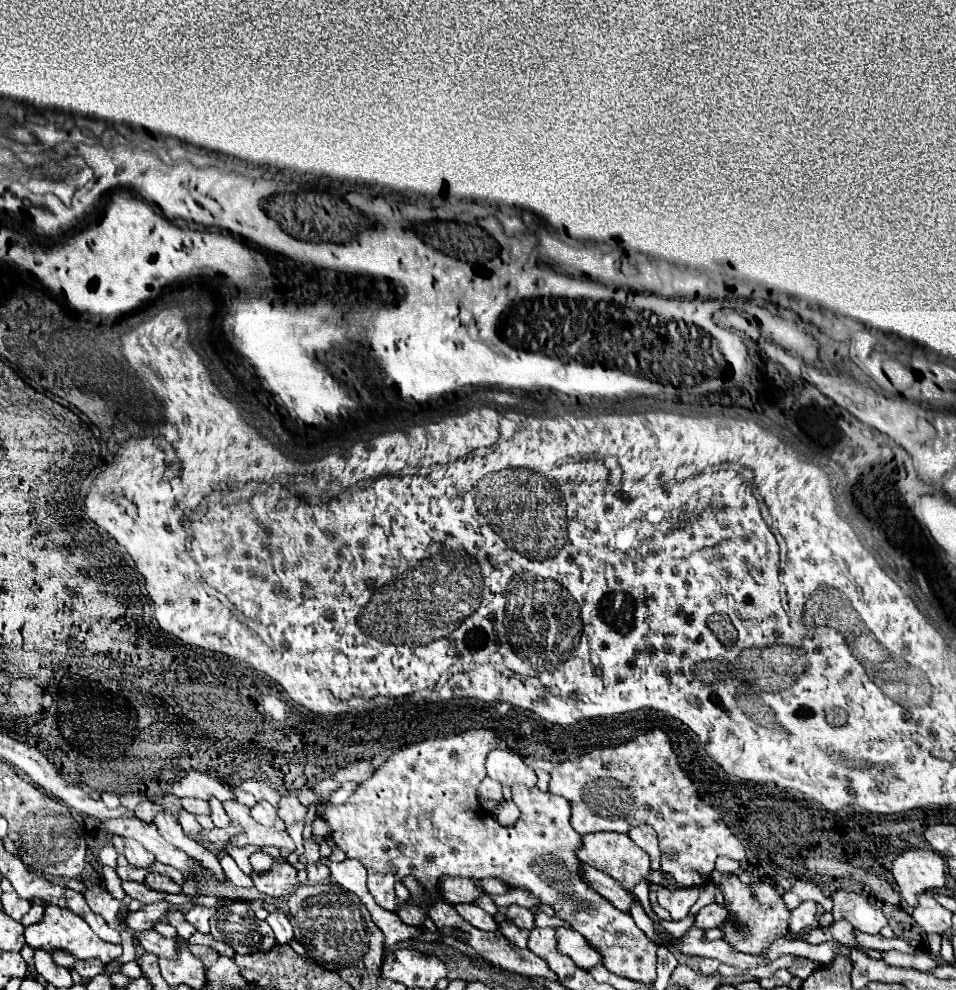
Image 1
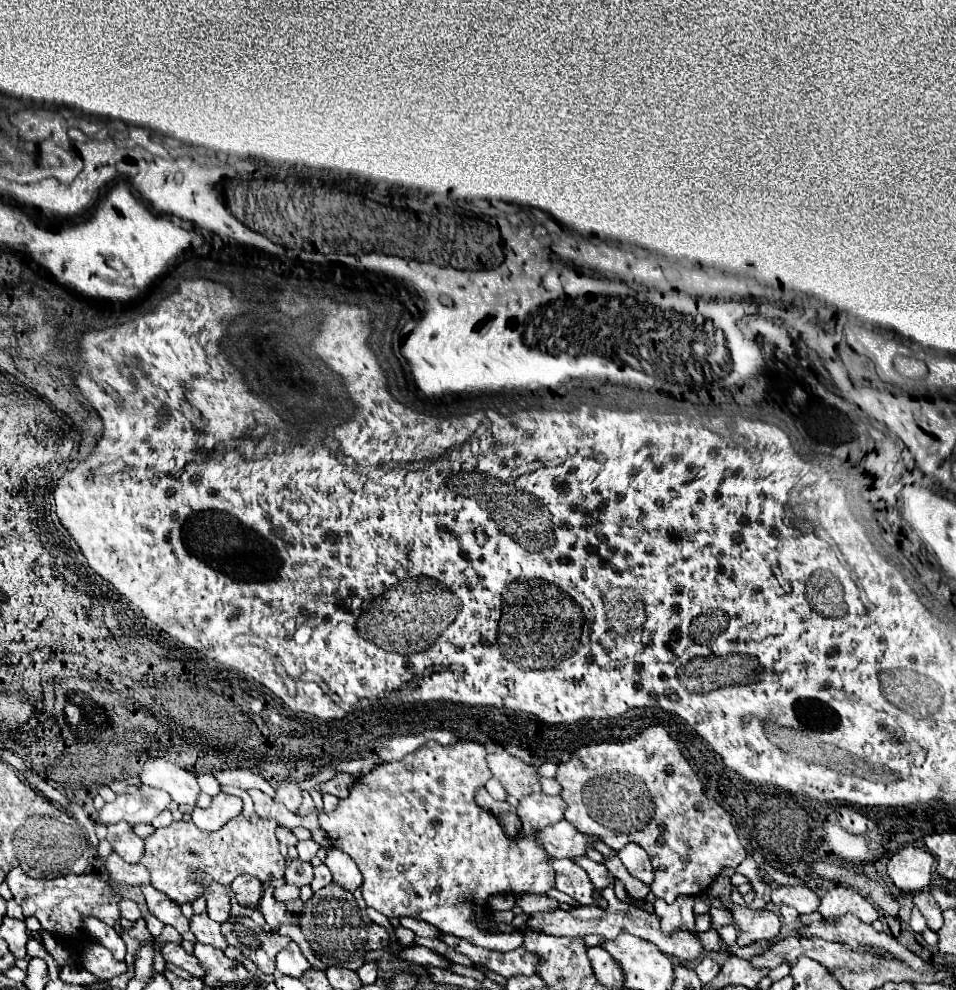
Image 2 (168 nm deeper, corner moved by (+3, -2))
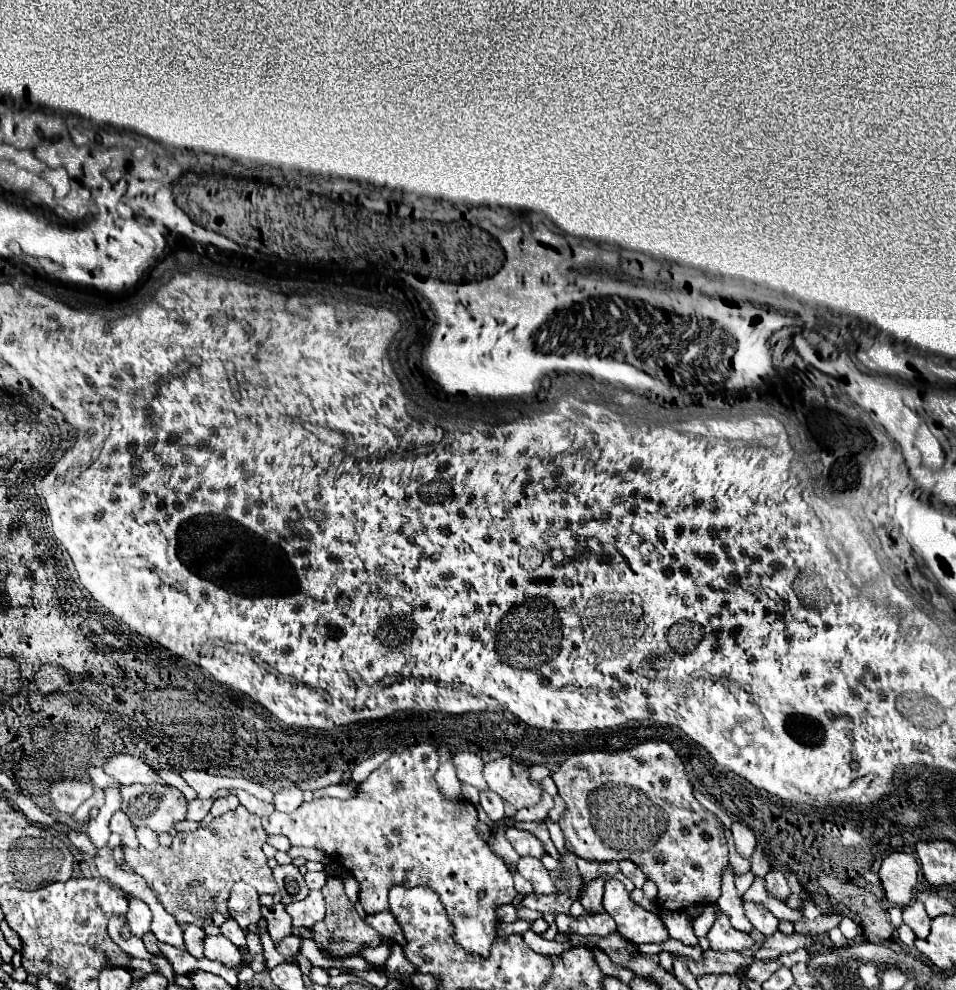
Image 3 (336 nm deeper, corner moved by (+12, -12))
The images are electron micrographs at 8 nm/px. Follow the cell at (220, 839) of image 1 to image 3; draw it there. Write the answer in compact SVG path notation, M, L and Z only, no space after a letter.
M238 805L196 833L178 833L170 847L158 847L156 851L124 849L124 861L134 873L144 877L164 909L176 917L178 925L192 923L202 929L208 925L220 927L232 917L228 909L232 883L244 881L260 893L278 893L272 869L262 851L266 839L268 833L264 833L260 817L252 815L244 805Z

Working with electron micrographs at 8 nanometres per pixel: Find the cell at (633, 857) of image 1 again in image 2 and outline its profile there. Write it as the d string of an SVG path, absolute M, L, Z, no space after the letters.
M559 821L559 823L543 829L541 841L545 845L545 851L551 857L577 859L577 857L585 857L587 851L593 849L593 843L599 841L599 837L583 835L577 829L573 829L571 823Z

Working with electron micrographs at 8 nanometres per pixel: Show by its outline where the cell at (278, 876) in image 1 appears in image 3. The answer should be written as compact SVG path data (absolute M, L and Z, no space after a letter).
M276 903L276 905L270 905L270 907L262 907L262 913L264 913L266 923L268 923L266 931L268 931L268 935L270 935L274 945L278 945L286 935L292 933L292 919L286 913L282 903Z

